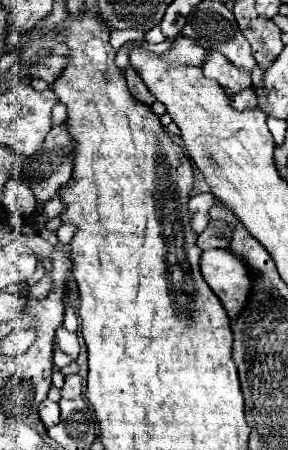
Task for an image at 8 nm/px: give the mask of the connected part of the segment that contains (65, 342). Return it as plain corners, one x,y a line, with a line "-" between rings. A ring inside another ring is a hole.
59,327
57,333
55,333
55,337
57,337
57,345
59,345
59,349
65,351
71,359
77,359
77,355
79,355
77,333
71,333
71,331
67,331
65,327

